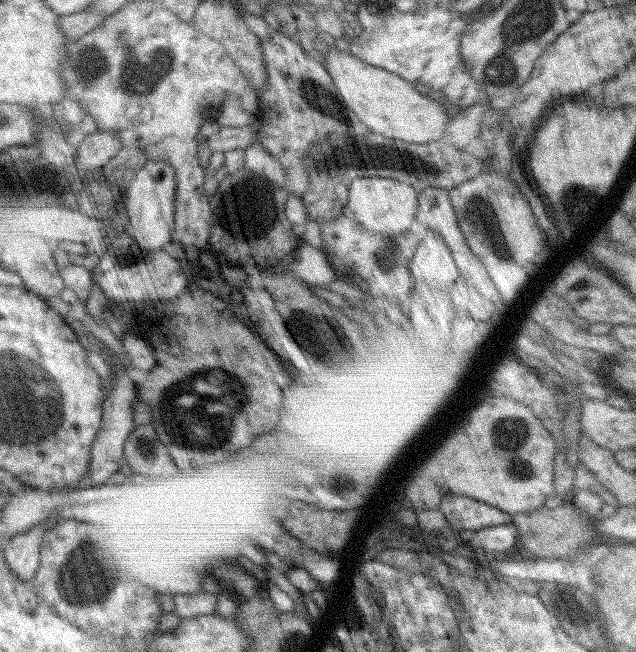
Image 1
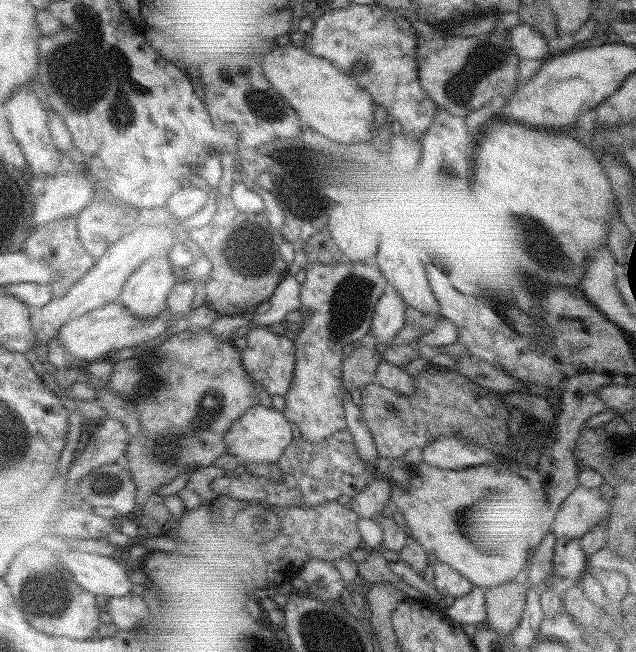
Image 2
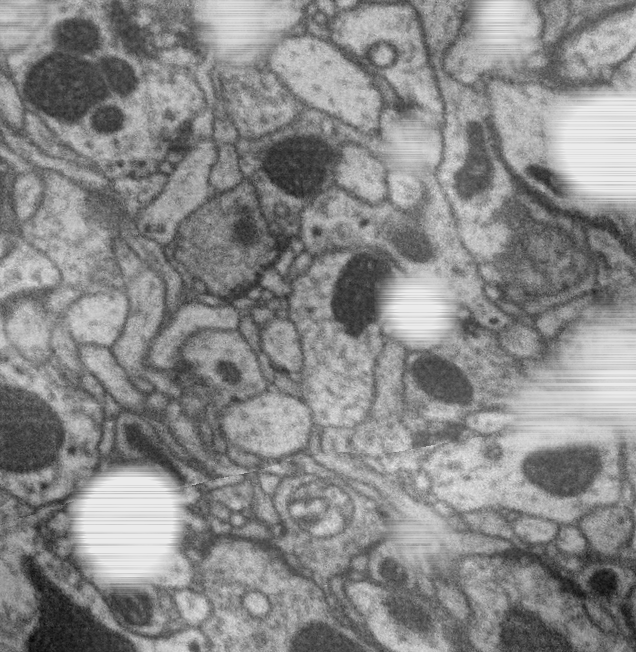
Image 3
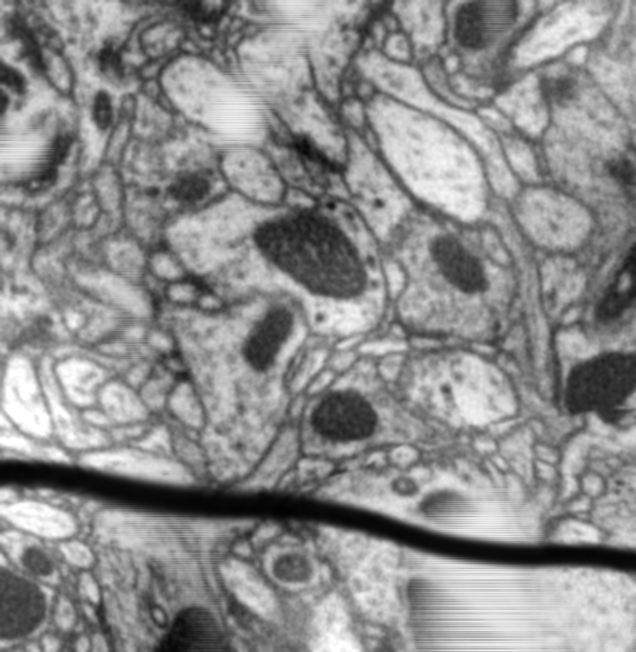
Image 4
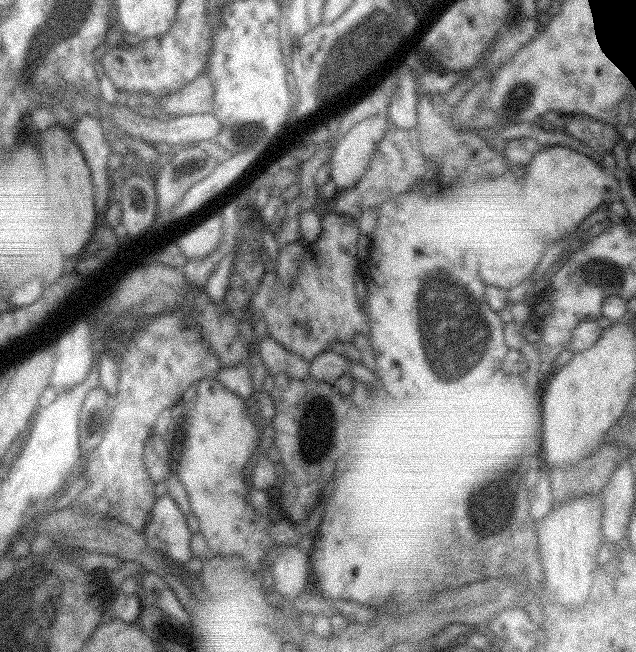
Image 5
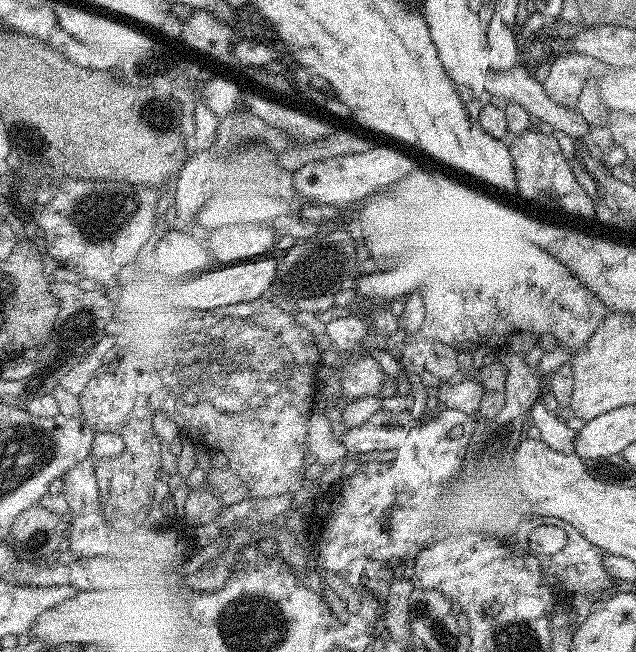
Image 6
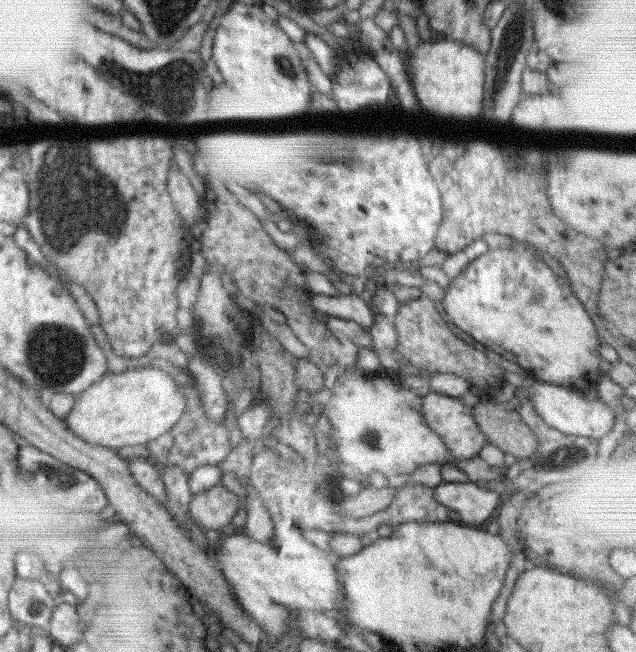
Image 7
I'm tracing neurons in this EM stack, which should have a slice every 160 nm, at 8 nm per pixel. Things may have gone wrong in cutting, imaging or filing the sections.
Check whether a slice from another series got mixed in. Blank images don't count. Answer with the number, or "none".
6

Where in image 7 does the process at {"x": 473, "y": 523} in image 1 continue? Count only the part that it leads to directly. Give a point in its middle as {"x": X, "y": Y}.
{"x": 475, "y": 506}

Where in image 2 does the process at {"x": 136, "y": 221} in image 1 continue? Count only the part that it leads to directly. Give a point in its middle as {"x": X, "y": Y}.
{"x": 146, "y": 288}

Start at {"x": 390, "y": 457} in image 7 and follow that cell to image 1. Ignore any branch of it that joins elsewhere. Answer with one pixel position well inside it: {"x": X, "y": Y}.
{"x": 498, "y": 451}

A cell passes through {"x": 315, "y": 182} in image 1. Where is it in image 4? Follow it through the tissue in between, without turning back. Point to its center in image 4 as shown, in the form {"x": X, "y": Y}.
{"x": 178, "y": 173}

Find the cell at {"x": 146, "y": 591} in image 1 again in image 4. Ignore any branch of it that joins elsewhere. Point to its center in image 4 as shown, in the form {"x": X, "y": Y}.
{"x": 26, "y": 550}

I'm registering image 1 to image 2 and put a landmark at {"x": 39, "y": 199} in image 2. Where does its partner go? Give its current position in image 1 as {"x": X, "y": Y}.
{"x": 46, "y": 166}

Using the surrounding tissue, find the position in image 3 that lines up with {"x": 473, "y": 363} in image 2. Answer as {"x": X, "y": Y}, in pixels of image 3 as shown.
{"x": 509, "y": 319}

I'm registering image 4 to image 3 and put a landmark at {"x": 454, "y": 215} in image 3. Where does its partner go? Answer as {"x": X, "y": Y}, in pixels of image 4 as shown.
{"x": 373, "y": 245}

